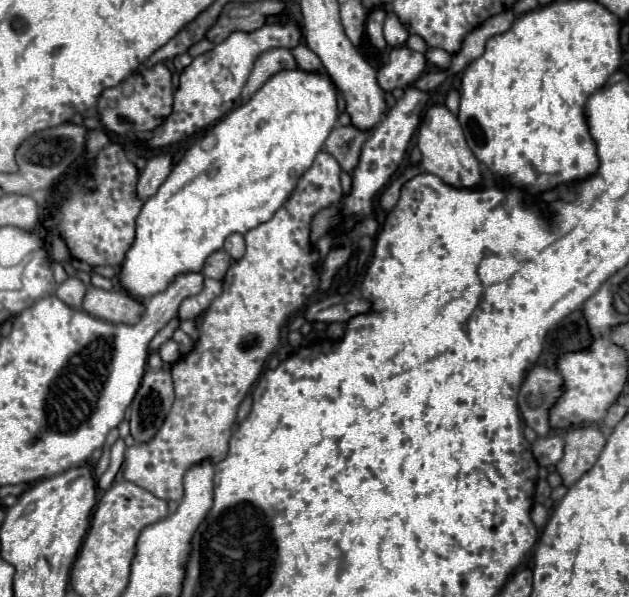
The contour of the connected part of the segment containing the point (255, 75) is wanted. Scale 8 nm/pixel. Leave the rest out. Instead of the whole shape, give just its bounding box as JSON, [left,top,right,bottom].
[241,49,297,103]

